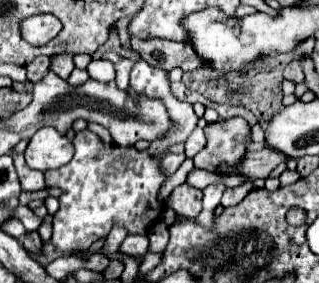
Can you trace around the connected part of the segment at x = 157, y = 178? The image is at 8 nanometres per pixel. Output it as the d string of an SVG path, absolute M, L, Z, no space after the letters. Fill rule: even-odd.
M143 59L137 61L131 71L129 89L133 89L137 95L161 99L169 109L173 127L163 139L153 141L147 151L137 151L135 147L105 145L95 133L79 131L75 135L75 157L65 167L45 173L47 187L59 187L63 195L59 197L61 209L53 215L53 239L49 243L43 243L41 255L35 255L35 259L43 267L47 267L57 257L69 257L71 251L87 251L95 241L107 237L113 225L123 225L129 233L145 235L163 213L163 203L157 199L159 189L165 181L165 175L161 175L159 171L159 155L165 153L171 145L185 141L199 119L189 103L179 101L171 93L167 71L151 67Z

